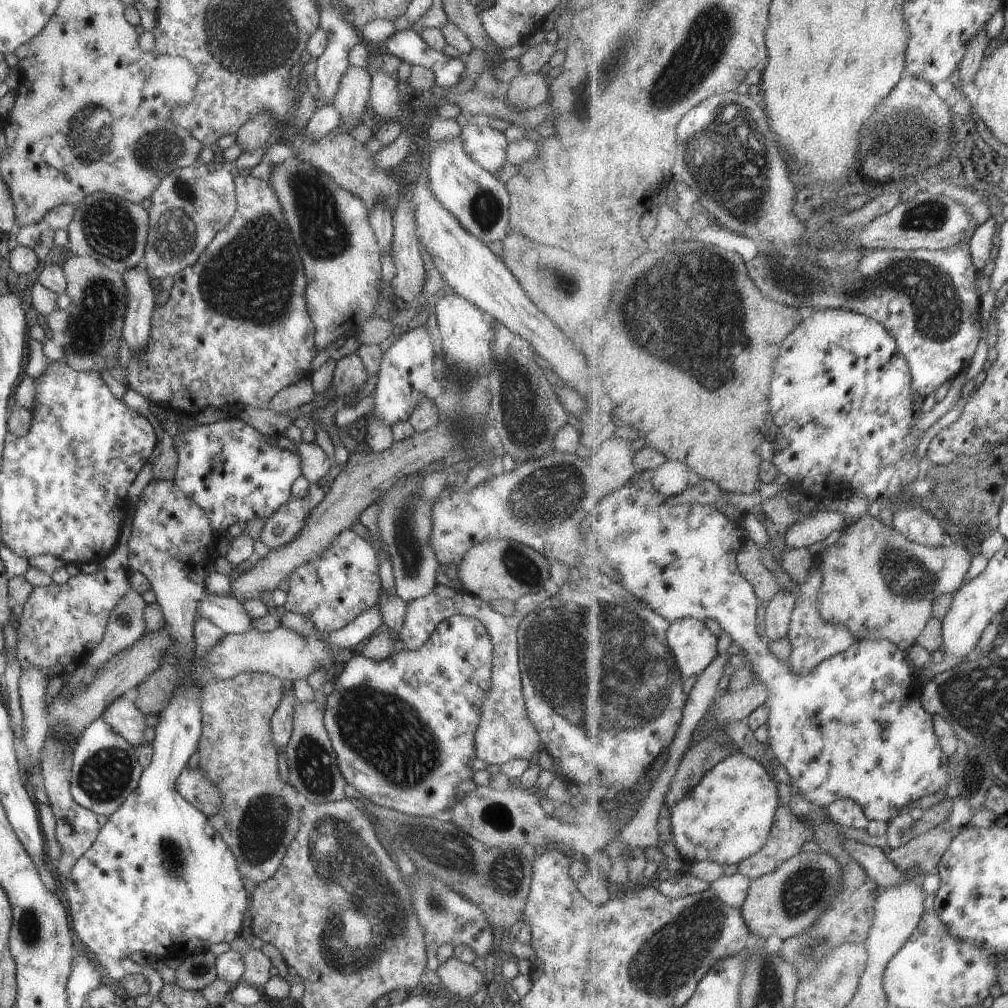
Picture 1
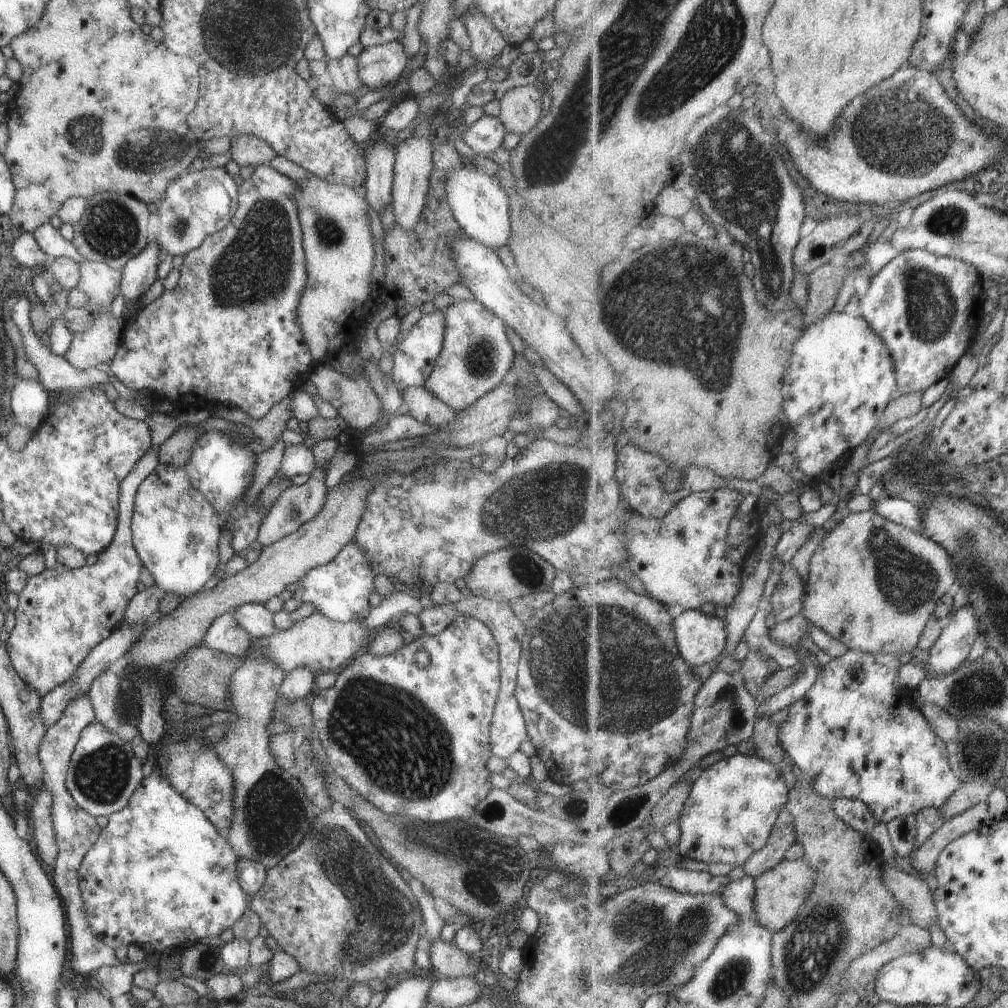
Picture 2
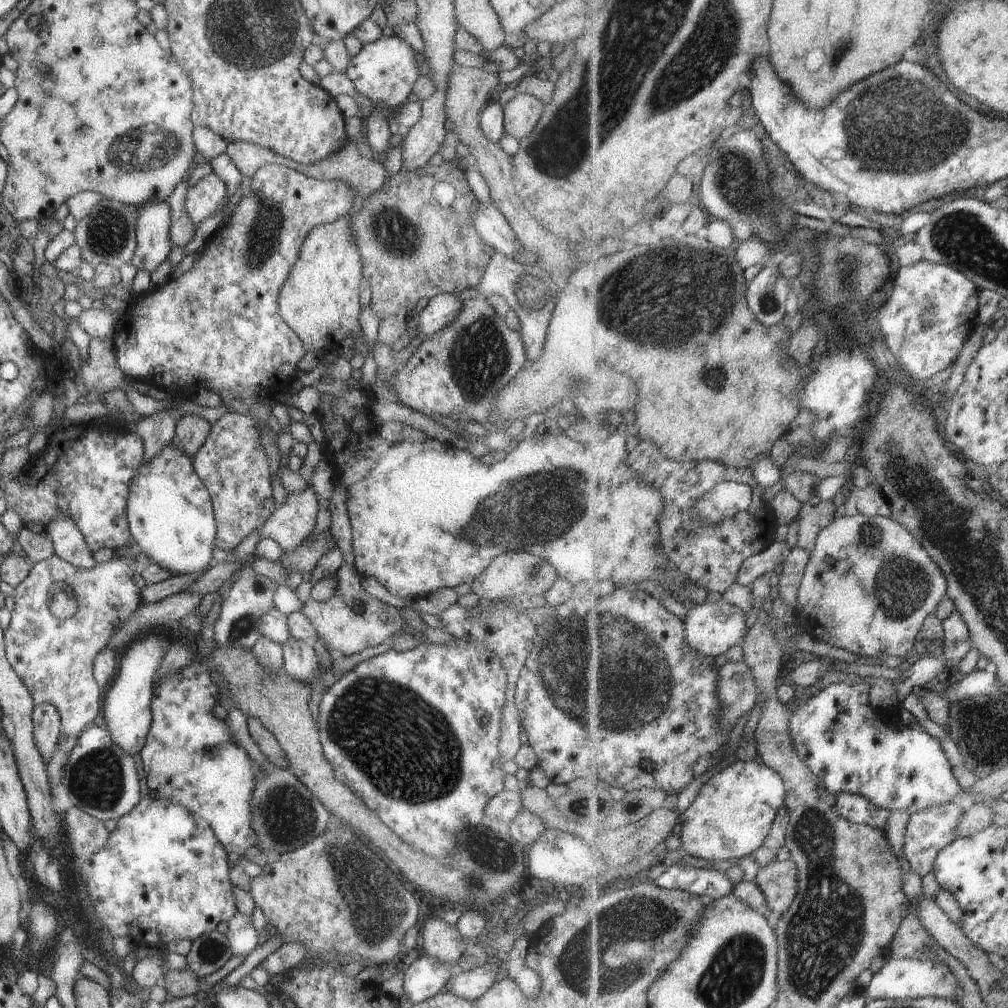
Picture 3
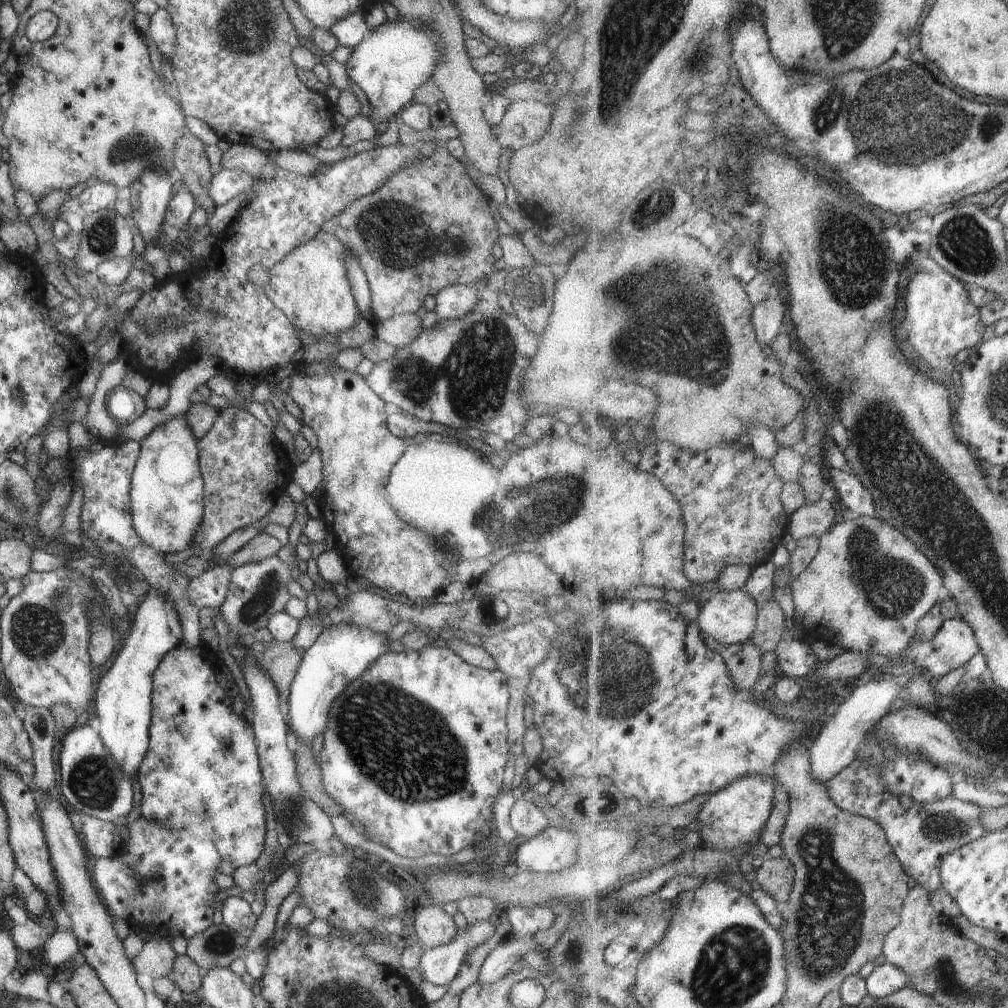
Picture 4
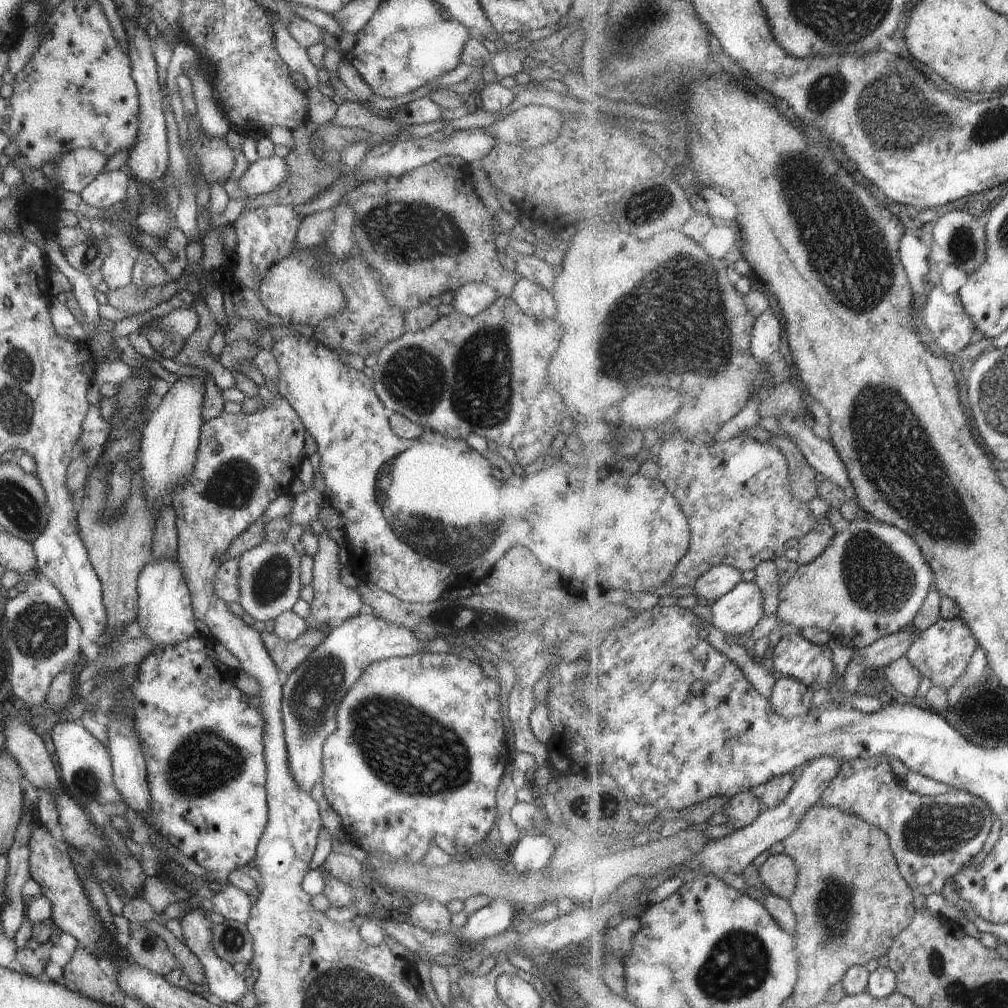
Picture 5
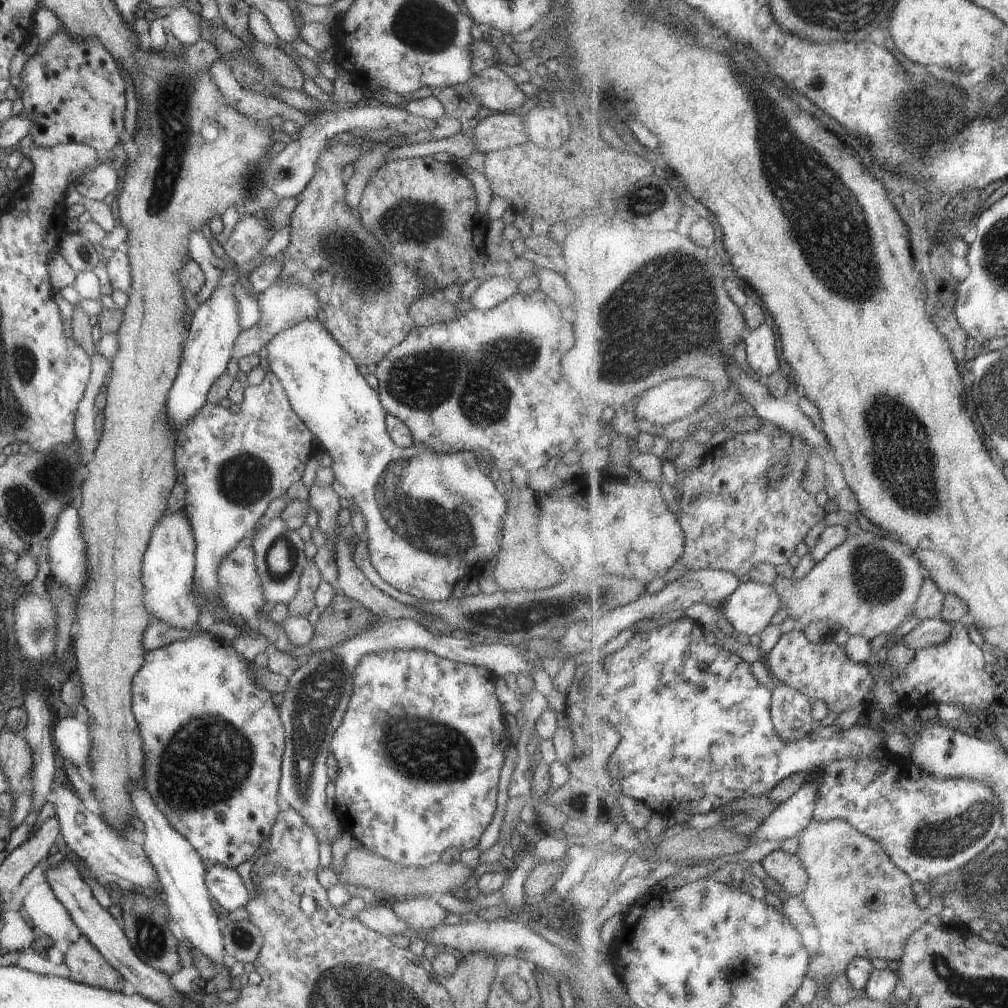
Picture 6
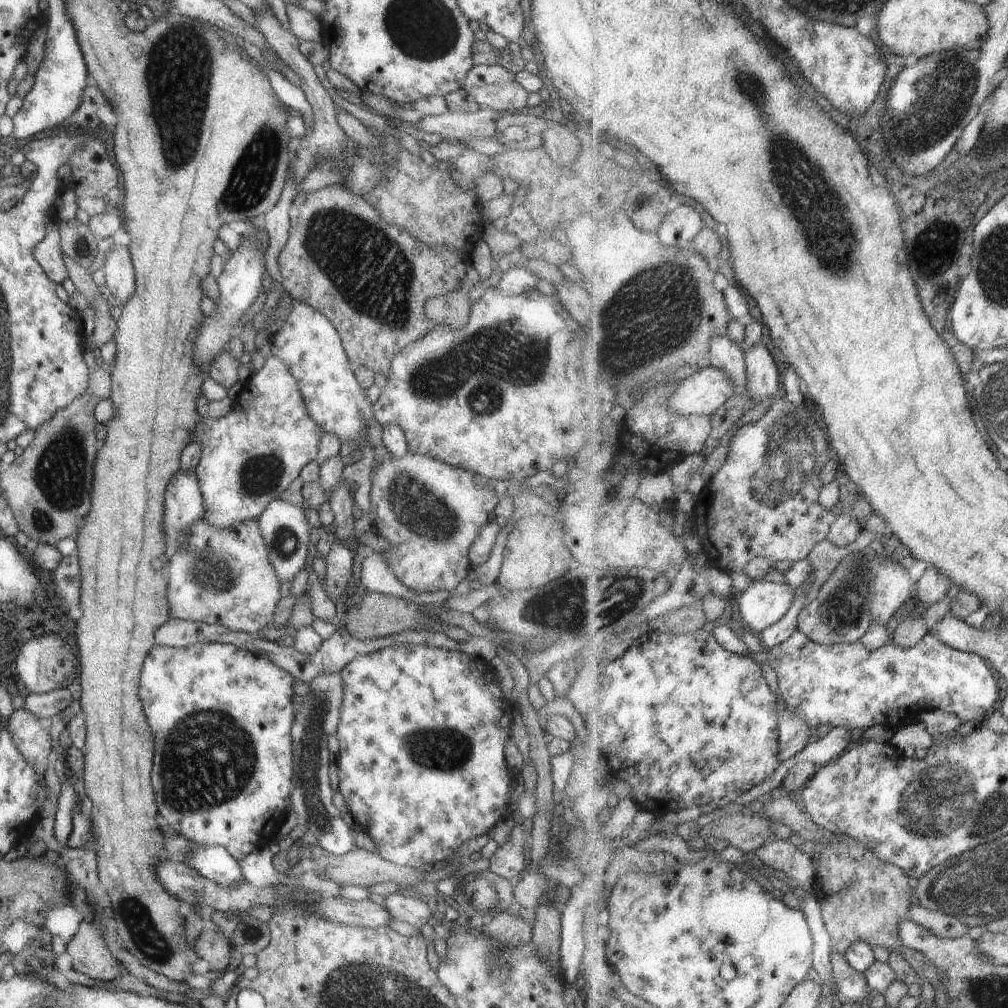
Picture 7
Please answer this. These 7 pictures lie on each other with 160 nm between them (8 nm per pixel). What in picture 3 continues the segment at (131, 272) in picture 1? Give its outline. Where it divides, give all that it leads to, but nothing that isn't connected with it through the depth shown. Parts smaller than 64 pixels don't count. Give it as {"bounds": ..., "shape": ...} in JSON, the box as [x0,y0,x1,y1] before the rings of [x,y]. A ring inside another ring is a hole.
{"bounds":[129,201,171,272],"shape":[[[147,201],[135,208],[136,247],[129,264],[152,272],[163,262],[171,247],[169,238],[170,208],[166,201]]]}

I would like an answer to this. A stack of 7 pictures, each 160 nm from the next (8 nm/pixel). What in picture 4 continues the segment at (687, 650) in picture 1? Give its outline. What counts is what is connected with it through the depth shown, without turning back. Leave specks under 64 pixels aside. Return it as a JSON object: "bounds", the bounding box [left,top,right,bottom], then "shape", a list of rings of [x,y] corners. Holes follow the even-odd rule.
{"bounds":[697,589,758,646],"shape":[[[744,589],[714,592],[703,604],[697,624],[723,646],[751,640],[758,625],[758,606]]]}

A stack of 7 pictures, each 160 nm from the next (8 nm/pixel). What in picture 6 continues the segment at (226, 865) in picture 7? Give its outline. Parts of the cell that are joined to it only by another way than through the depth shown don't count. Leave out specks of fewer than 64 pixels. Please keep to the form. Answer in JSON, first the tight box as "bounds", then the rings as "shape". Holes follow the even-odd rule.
{"bounds":[204,864,251,912],"shape":[[[221,864],[205,868],[204,884],[209,895],[227,912],[244,906],[251,898],[240,877],[235,869],[227,869],[227,866]]]}

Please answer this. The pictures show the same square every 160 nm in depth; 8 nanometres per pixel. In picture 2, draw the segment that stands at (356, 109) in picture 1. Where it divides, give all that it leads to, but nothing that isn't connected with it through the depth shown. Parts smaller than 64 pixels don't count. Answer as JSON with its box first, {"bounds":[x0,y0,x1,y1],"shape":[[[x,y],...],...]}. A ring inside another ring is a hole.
{"bounds":[326,54,363,97],"shape":[[[345,54],[337,60],[329,60],[326,64],[326,71],[331,77],[332,86],[339,90],[341,95],[357,97],[363,84],[357,76],[356,58]]]}

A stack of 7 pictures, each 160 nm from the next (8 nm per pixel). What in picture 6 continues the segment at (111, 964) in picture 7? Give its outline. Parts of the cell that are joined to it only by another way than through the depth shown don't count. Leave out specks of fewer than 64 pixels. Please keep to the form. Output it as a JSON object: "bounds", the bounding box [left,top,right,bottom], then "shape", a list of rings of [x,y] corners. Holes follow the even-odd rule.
{"bounds":[63,934,124,991],"shape":[[[79,934],[63,953],[72,981],[110,991],[122,990],[124,978],[83,935]]]}

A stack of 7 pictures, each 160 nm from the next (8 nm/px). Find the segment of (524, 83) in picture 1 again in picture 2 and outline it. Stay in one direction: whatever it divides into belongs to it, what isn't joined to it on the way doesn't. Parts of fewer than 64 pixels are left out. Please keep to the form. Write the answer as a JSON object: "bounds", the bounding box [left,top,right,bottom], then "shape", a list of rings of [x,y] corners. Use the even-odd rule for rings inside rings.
{"bounds":[499,84,541,134],"shape":[[[527,84],[509,88],[500,99],[499,122],[505,133],[527,134],[541,115],[541,84]]]}

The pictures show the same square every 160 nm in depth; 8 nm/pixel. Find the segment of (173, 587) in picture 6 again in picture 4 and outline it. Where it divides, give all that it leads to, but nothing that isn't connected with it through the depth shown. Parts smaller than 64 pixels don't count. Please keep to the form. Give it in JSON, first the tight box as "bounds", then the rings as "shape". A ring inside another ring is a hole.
{"bounds":[91,588,182,779],"shape":[[[149,588],[135,610],[124,644],[111,667],[97,684],[91,705],[99,721],[98,733],[105,748],[112,754],[115,766],[127,779],[137,776],[148,747],[152,672],[160,658],[180,644],[182,628],[174,604],[161,593]]]}

